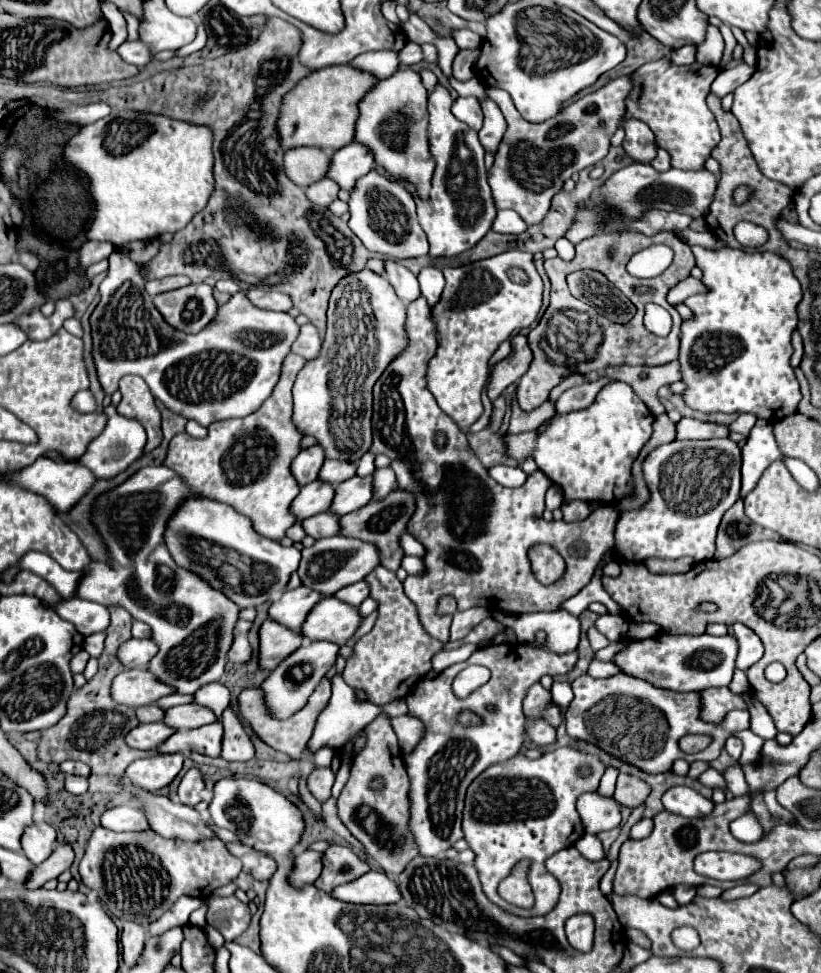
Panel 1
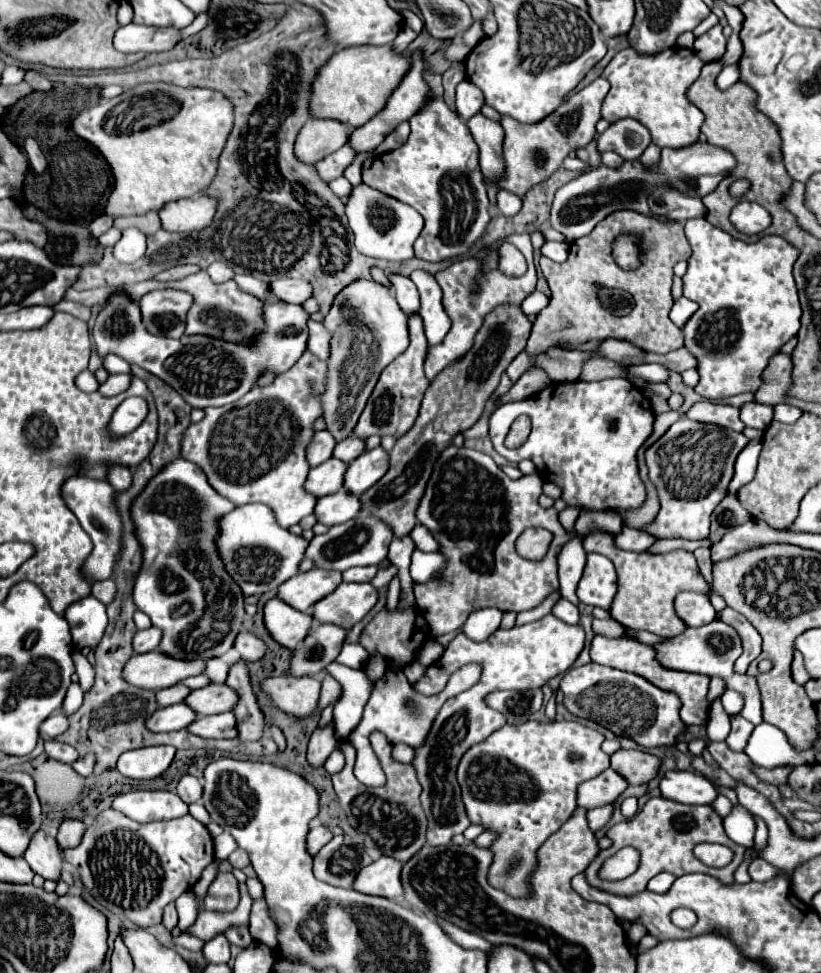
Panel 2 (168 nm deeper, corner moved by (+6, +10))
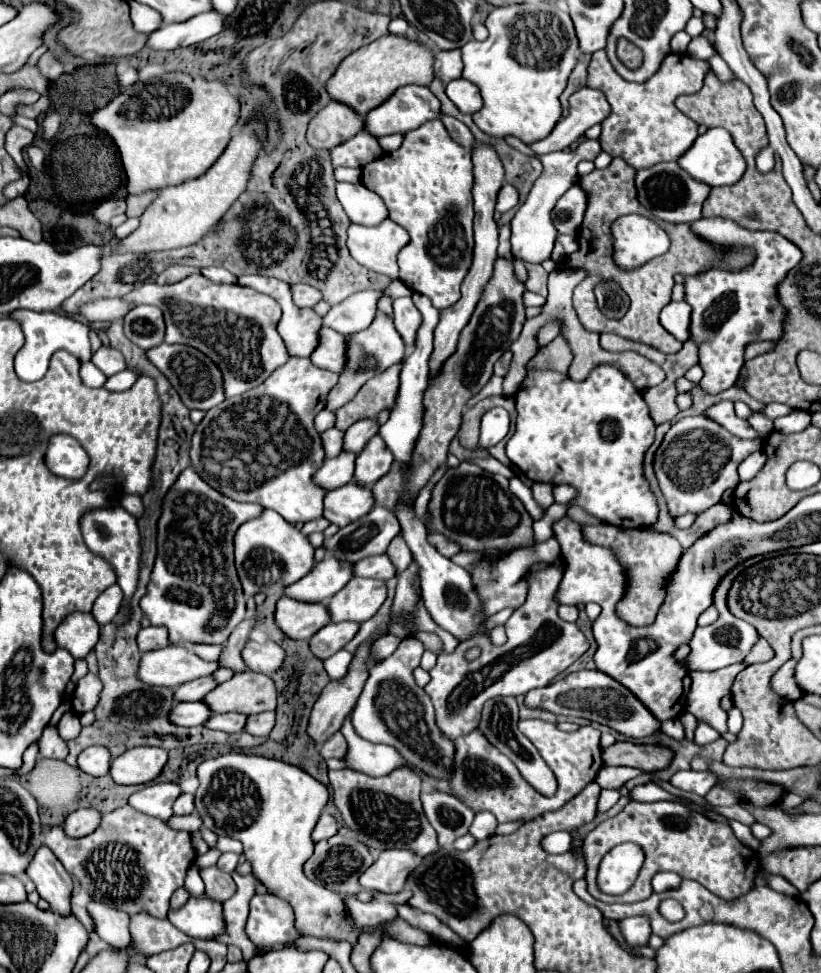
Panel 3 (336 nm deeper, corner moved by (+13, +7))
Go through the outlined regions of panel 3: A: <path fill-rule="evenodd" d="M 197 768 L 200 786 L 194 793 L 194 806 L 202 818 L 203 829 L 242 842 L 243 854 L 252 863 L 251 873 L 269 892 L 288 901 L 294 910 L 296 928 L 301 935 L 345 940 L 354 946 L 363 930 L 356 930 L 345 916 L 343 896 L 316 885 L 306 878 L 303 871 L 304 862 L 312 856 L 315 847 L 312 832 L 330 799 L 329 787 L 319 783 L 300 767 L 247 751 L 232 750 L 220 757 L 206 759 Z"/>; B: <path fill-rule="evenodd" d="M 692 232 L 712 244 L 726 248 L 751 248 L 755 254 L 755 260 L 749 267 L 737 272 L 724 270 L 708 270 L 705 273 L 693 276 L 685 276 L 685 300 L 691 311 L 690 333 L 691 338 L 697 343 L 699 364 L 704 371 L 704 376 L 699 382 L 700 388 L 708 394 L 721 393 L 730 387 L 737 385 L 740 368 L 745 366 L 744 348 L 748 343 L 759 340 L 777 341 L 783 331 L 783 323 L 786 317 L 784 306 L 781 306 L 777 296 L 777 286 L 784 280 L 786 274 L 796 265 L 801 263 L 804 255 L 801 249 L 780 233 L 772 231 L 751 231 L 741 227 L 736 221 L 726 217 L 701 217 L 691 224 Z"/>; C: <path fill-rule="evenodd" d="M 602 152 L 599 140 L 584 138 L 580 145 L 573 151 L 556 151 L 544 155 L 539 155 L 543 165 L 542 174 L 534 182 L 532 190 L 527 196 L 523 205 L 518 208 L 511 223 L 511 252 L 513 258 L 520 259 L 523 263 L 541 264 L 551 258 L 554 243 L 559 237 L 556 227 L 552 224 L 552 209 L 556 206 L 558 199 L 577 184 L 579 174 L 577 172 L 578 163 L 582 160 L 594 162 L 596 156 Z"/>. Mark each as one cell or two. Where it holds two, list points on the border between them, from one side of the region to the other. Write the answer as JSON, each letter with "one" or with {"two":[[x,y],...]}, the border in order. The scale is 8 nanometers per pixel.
{"A":"one","B":"one","C":"one"}

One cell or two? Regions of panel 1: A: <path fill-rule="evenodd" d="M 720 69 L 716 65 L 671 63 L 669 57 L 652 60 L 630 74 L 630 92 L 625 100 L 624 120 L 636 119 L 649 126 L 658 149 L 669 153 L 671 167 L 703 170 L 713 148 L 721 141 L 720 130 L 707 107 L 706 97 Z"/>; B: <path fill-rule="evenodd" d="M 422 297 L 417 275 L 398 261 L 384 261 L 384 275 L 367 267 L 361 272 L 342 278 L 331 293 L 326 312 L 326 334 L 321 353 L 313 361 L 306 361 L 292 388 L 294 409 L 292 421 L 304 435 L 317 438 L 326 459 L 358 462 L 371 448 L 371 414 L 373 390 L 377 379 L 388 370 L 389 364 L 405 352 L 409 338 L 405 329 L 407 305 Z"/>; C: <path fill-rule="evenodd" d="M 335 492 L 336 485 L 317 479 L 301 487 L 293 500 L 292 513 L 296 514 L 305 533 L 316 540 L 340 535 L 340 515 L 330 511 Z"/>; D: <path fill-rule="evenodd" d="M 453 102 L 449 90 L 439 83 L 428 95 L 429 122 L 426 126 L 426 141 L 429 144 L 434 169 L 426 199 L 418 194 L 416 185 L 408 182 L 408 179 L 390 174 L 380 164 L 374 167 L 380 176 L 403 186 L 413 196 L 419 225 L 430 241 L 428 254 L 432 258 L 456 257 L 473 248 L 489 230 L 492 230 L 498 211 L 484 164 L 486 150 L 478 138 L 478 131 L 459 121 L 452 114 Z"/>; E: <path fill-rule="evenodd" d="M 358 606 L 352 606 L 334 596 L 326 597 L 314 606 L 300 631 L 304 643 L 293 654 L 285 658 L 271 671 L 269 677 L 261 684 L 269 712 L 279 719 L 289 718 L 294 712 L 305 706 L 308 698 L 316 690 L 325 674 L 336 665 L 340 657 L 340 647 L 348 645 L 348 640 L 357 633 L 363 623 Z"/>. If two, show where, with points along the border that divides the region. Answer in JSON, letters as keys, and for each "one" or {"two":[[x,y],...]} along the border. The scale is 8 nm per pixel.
{"A":"one","B":{"two":[[384,275],[396,295],[406,305]]},"C":{"two":[[329,511],[322,511],[299,521]]},"D":"one","E":{"two":[[305,640],[327,639],[339,647]]}}

